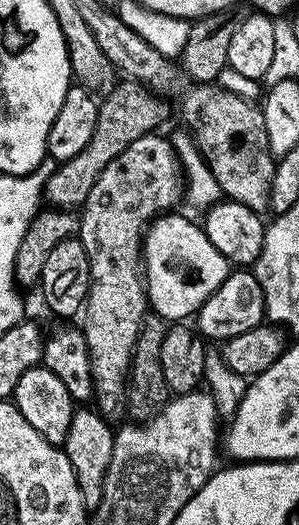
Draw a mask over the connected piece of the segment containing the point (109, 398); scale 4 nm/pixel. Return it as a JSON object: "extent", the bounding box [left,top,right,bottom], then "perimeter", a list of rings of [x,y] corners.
{"extent":[77,133,184,421],"perimeter":[[[151,133],[140,137],[140,141],[132,141],[132,145],[128,145],[128,149],[124,149],[124,153],[120,153],[120,157],[116,157],[116,161],[108,161],[108,166],[104,168],[104,173],[100,173],[100,177],[96,177],[96,185],[92,185],[92,193],[88,193],[88,197],[84,200],[80,208],[77,238],[82,240],[84,253],[88,253],[88,265],[90,266],[90,288],[86,294],[86,305],[84,314],[81,316],[81,319],[83,319],[80,321],[80,328],[84,337],[87,339],[87,349],[90,354],[91,377],[94,380],[93,398],[96,402],[98,401],[98,404],[96,404],[97,410],[107,420],[115,421],[114,419],[120,418],[127,410],[126,389],[130,378],[130,362],[132,361],[132,353],[136,345],[136,337],[140,333],[140,325],[148,313],[146,280],[144,278],[144,236],[150,224],[159,215],[173,212],[177,208],[174,206],[180,201],[183,202],[183,199],[184,168],[178,161],[178,152],[175,151],[173,142],[169,138],[165,139],[162,133]]]}

